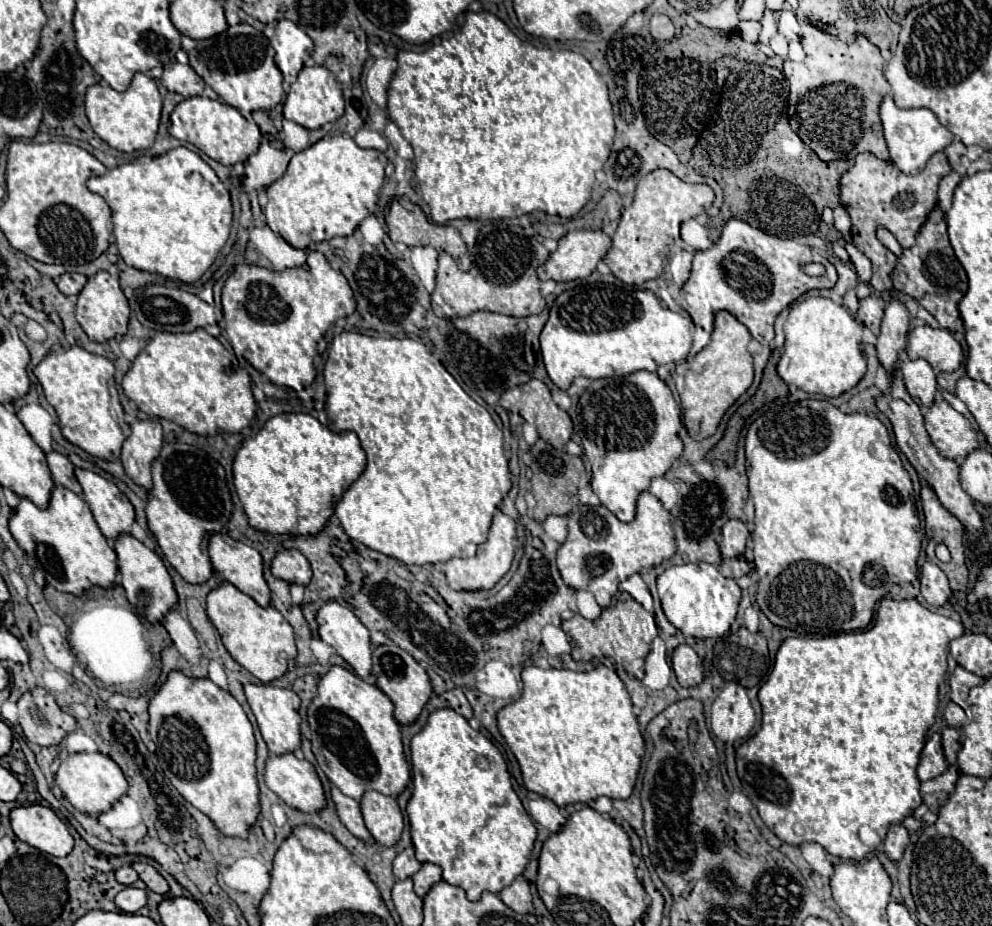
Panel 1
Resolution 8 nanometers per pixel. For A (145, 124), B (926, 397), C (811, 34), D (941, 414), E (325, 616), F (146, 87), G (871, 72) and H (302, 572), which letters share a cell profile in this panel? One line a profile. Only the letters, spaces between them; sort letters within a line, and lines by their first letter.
A F
B
C G
D
E
H

